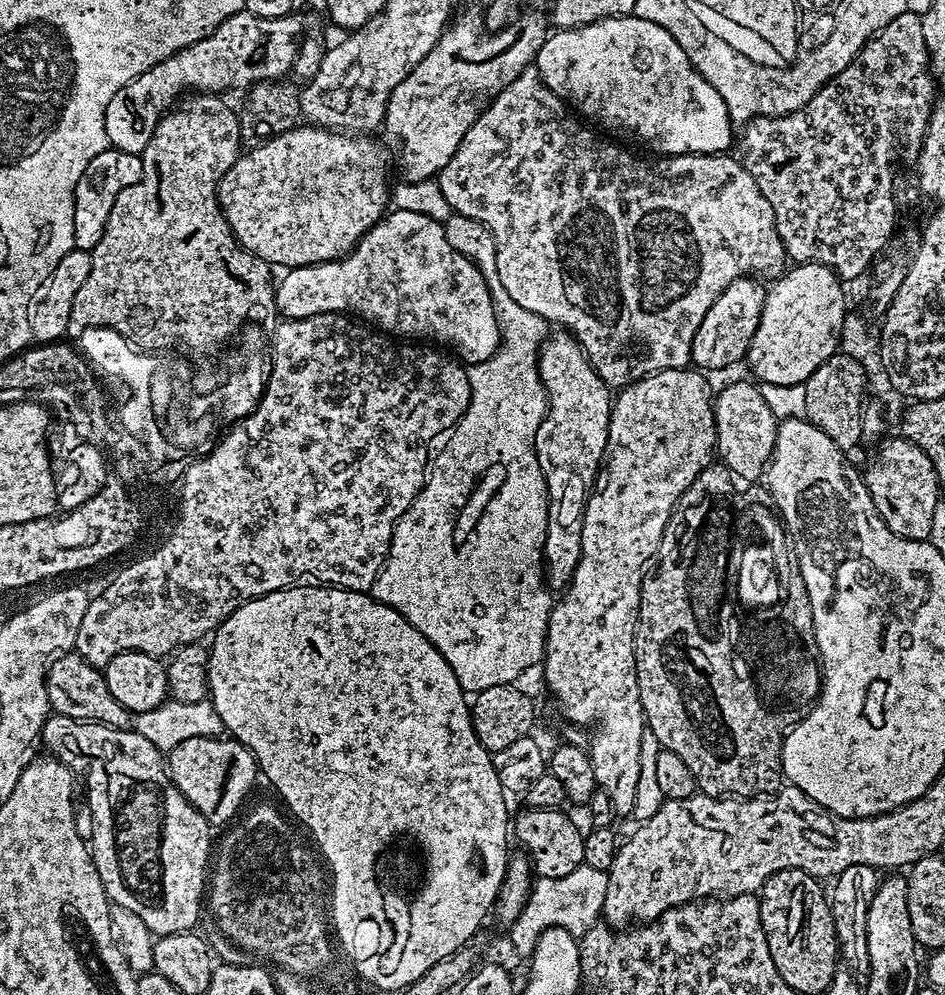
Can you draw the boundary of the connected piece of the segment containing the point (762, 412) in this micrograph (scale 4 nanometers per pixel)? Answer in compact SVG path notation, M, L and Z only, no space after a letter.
M736 380L714 396L716 409L716 452L719 459L730 470L742 474L749 482L765 475L776 441L778 419L762 398L759 387L755 383L747 384L744 380Z

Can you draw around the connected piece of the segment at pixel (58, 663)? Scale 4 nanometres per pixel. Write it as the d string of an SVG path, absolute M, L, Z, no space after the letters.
M75 651L55 657L49 663L47 688L51 711L57 715L118 729L129 727L130 713L124 709L122 702L118 702L118 698L114 698L114 694L110 694L103 671L90 666L90 662L86 662Z

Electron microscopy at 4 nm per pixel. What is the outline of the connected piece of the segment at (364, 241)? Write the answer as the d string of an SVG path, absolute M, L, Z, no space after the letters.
M410 210L389 211L384 219L377 222L356 243L356 247L348 255L342 256L338 260L327 260L321 264L307 264L301 268L290 268L283 275L284 277L281 280L279 277L274 291L276 293L276 312L286 320L301 320L302 318L310 318L314 314L322 314L323 312L338 312L341 314L368 312L370 319L377 320L381 324L381 326L379 325L381 329L392 330L388 328L403 328L404 331L412 335L409 337L424 338L420 336L431 336L432 339L437 340L437 342L434 341L437 345L449 344L450 347L457 348L461 356L459 356L459 359L468 366L477 364L478 362L486 362L486 358L494 355L496 349L500 346L500 327L496 324L496 303L492 301L492 295L486 286L486 278L480 273L474 261L469 260L467 256L462 255L458 250L454 250L454 246L450 246L450 242L444 237L443 223L434 218L426 218L426 214L410 214Z

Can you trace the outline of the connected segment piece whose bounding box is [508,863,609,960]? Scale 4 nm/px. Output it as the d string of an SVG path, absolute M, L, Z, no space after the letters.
M584 863L578 865L573 873L566 874L563 878L537 877L532 883L526 906L508 928L515 952L522 956L522 959L529 959L537 938L550 928L564 929L577 938L584 936L586 930L592 928L603 913L608 885L607 872L596 870Z

